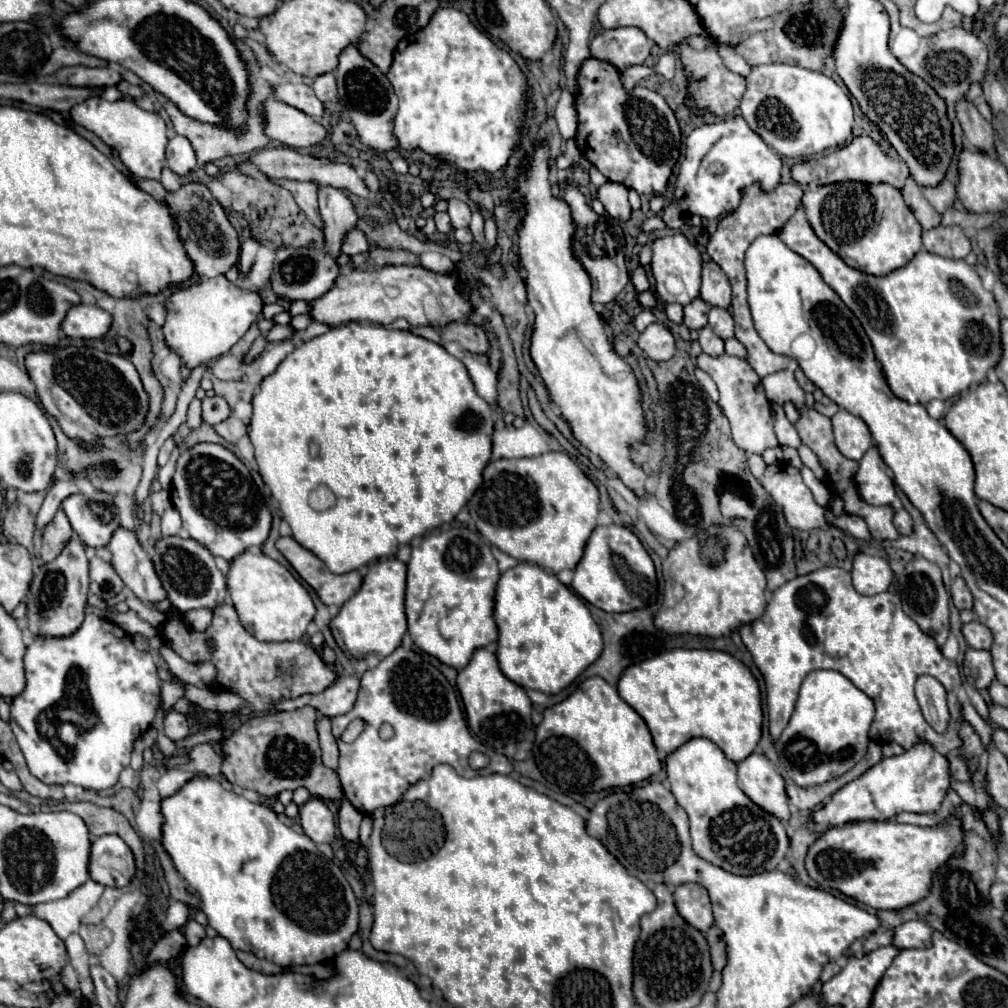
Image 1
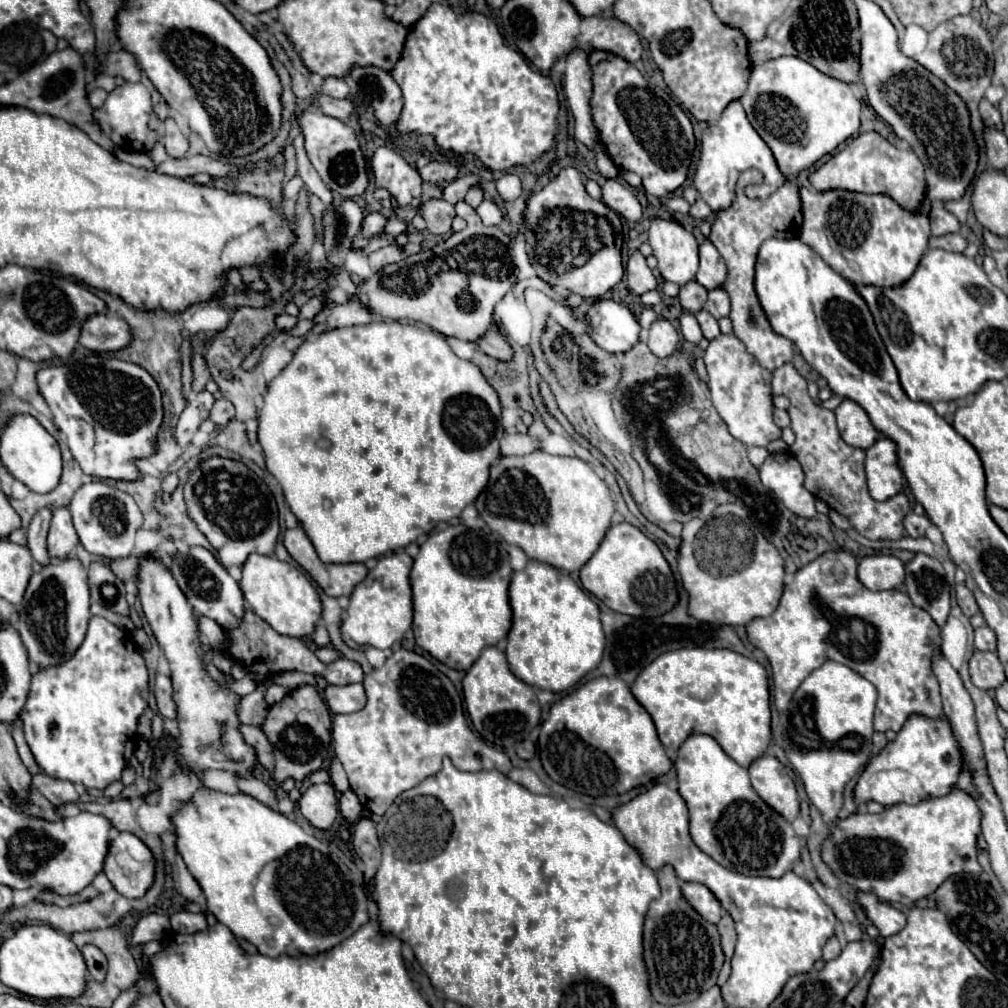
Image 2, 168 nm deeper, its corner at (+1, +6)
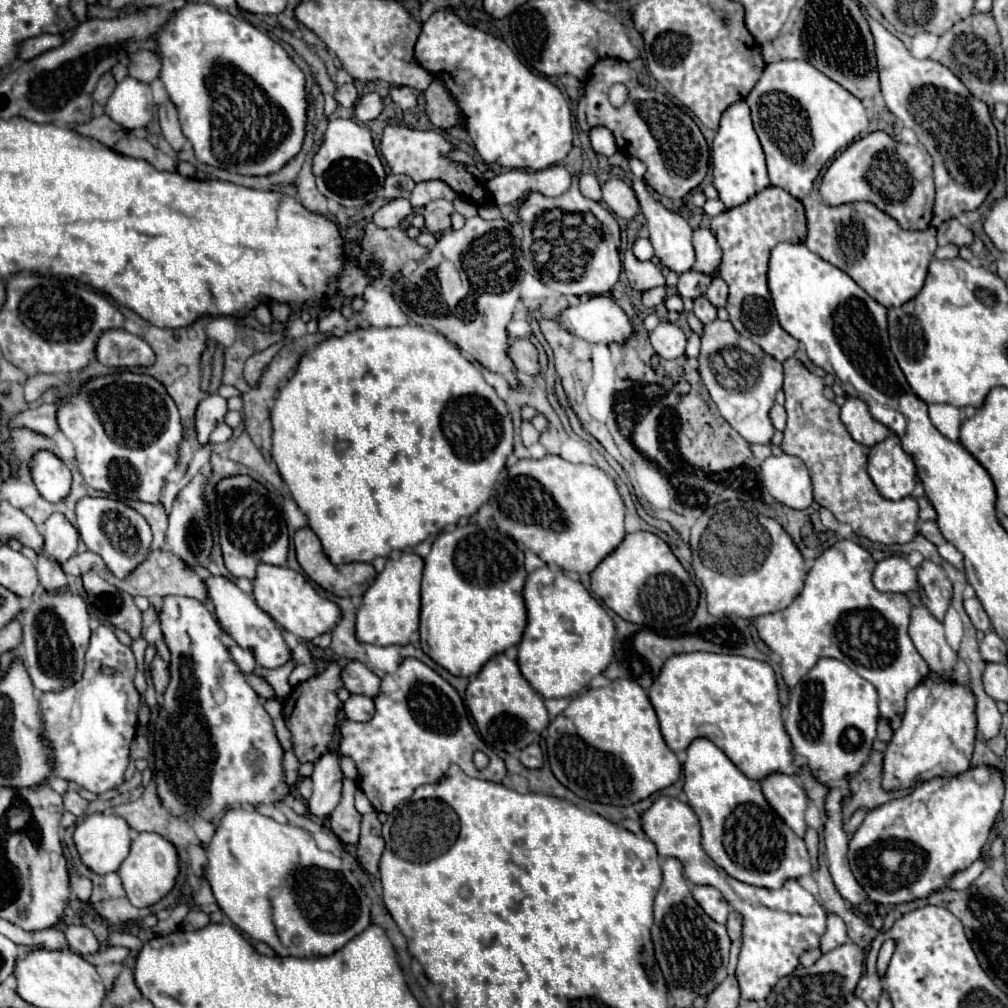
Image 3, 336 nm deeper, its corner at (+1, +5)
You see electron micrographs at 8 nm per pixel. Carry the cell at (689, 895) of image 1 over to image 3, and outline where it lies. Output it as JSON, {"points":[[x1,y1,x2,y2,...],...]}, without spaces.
{"points":[[695,885,693,891,695,901,703,907,703,911,715,919,717,923,725,923,727,915,729,915,729,903,723,899,721,891,717,891,715,887,707,887,707,885]]}

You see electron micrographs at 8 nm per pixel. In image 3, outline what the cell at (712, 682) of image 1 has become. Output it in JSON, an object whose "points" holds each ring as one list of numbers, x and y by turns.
{"points":[[683,653,667,659,647,691,655,713,659,717,661,733,671,751,683,751,697,737,713,741,749,779,763,779,769,773,797,773,793,761,791,739,781,723,781,705,777,695,777,681,771,665,741,657,741,655,719,655,719,653]]}

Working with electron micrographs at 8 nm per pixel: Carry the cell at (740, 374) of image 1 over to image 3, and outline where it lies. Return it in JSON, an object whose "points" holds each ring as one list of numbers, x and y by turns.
{"points":[[715,319,703,327,701,355,699,355,701,379,719,407,721,417,747,441,747,443,771,443,775,427,769,411,775,405,775,393,783,385,781,363,765,355,751,339,739,335,729,321]]}

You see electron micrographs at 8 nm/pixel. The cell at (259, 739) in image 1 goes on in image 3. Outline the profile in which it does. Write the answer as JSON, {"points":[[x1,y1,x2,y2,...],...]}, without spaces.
{"points":[[331,661,321,675,315,675,293,687,289,699,285,699,283,703,285,705,283,719,291,733,293,753,299,759,299,763,315,763,323,753,327,753,329,741,333,739,333,731,337,725,337,713,341,707,341,701,335,695,335,691,341,687,339,673,341,667,335,661]]}

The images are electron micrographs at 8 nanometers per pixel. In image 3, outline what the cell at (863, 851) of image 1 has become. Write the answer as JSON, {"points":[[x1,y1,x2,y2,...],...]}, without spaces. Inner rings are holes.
{"points":[[973,767,961,773,959,777,939,777,919,783,911,791,911,795,893,799,891,803,875,807,875,811,867,813,865,821,849,839,847,859,851,865,851,873,855,875,857,883,865,889,867,897,879,905,899,905,905,901,929,897,939,887,945,887,955,873,965,871,977,857,981,857,983,847,989,839,991,825,995,823,995,817,1001,809,1003,791,1005,785,1001,781,1001,773,991,767],[887,851,895,851,895,865,891,865,889,859,883,857,883,853]]}

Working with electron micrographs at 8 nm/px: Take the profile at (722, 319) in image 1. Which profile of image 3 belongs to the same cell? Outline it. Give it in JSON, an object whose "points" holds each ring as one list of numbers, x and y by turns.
{"points":[[715,275,705,297,711,301,713,307,725,307,727,305,727,283,719,275]]}

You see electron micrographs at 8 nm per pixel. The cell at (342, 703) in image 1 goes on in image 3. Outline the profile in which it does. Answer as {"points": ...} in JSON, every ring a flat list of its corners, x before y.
{"points":[[351,695,343,703,343,713,351,721,369,721,373,717,373,713,375,713,373,699,365,697,365,695]]}

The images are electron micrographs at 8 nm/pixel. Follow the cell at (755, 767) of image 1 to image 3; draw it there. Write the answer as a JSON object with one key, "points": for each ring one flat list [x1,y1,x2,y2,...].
{"points":[[771,773,765,779,759,781,761,791,769,805,781,815,781,819,799,835,805,835,807,823,805,823,805,791,799,787,791,775,785,773]]}

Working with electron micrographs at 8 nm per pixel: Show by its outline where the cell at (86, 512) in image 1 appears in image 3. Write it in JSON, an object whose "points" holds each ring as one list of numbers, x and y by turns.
{"points":[[83,497,77,503,75,515,77,531,83,543,87,545,89,551,103,557,103,561,107,563,115,577,121,579,129,575,147,557,151,545,151,529,143,515,139,515,133,507,109,497]]}

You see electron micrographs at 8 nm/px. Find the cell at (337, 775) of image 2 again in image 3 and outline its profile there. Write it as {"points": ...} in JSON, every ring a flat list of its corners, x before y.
{"points":[[343,779,341,803,329,815,329,825,331,825,333,833,343,843,351,843,351,845,355,845,359,839,359,823,361,823,361,815,357,813,355,805,353,805,355,791,357,791,357,783,351,779]]}

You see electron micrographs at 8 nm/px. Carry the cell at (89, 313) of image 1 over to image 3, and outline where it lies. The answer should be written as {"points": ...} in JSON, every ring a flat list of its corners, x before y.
{"points":[[125,329,103,331,95,345,95,355,107,367,137,367,155,361,155,353,147,341]]}

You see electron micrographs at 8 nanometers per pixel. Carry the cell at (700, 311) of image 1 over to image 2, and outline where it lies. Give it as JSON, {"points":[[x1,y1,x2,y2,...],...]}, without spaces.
{"points":[[691,280,687,284,681,286,679,290,679,300,681,300,681,306,687,310,687,312,699,312,703,308,703,304,707,302,707,288,701,286,699,282]]}

